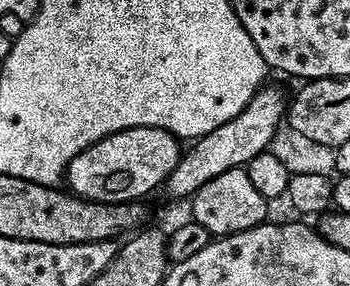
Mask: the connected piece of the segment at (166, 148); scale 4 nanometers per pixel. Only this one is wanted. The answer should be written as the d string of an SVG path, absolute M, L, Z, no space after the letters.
M129 127L114 135L105 135L99 143L72 157L66 166L64 183L73 194L94 203L142 201L149 191L157 187L159 190L165 184L182 158L182 152L178 136L170 131L159 127Z

